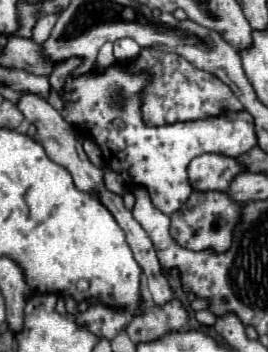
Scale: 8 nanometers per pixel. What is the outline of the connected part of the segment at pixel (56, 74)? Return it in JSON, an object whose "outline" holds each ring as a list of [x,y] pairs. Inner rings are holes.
{"outline":[[[71,57],[63,62],[57,63],[48,76],[51,87],[59,94],[62,93],[67,76],[82,64],[82,57]]]}

